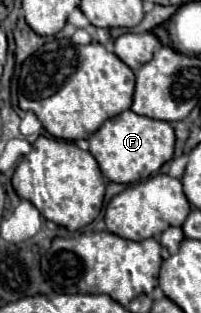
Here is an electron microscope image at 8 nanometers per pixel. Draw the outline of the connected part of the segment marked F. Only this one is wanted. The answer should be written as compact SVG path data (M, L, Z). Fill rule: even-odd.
M123 111L121 115L107 119L91 137L89 151L97 159L103 175L115 183L135 183L155 175L163 163L173 157L175 133L171 123L141 117L133 111Z

